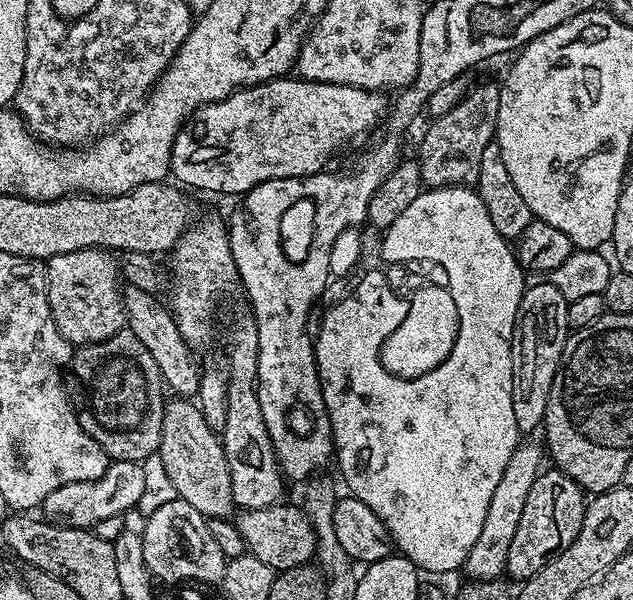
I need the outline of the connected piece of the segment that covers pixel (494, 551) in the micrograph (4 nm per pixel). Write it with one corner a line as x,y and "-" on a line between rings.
524,438
517,443
514,454
510,454
510,462
506,462
506,470
502,470
502,478
498,478
498,486
494,486
494,498
490,498
490,510
486,510
486,522
482,522
482,534
478,534
478,542
470,546
470,554
462,569
468,580
497,580
505,575
510,541
514,539
518,521
522,519
526,494
530,494
530,486
534,486
542,471
540,463
546,460
545,445
539,439
532,439
536,438

